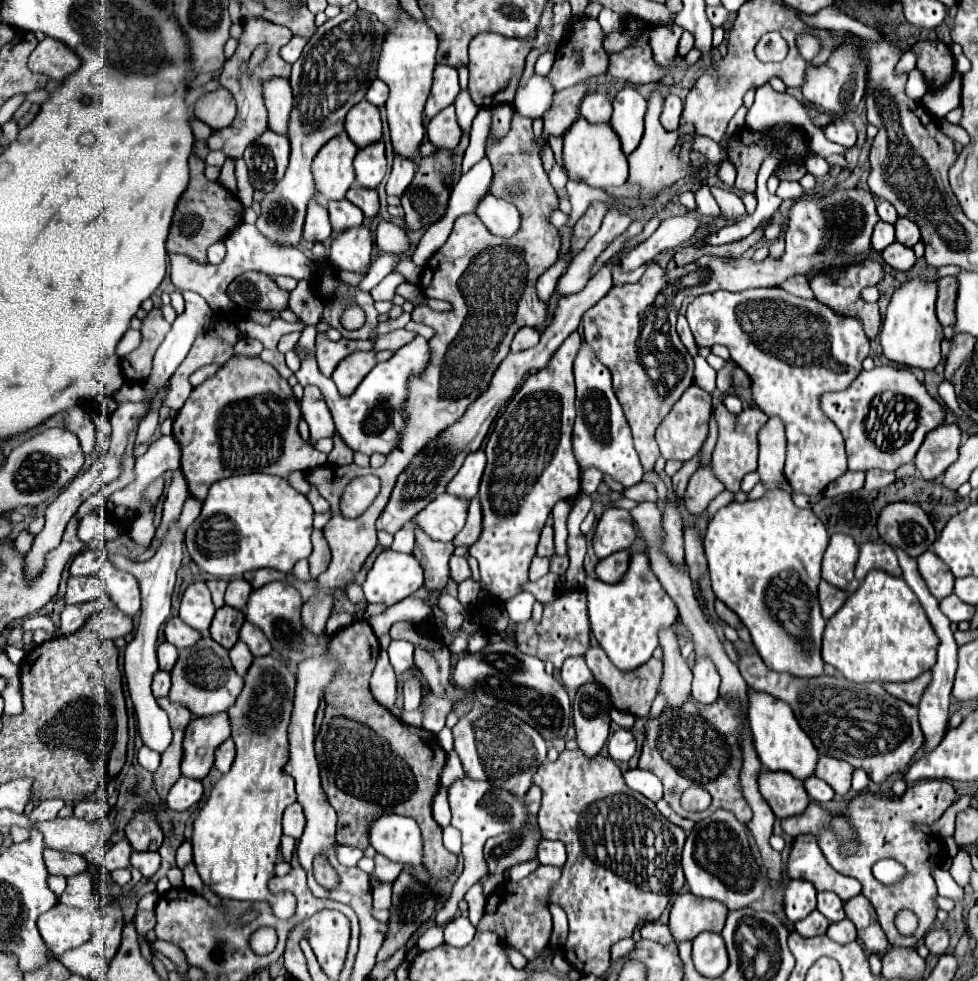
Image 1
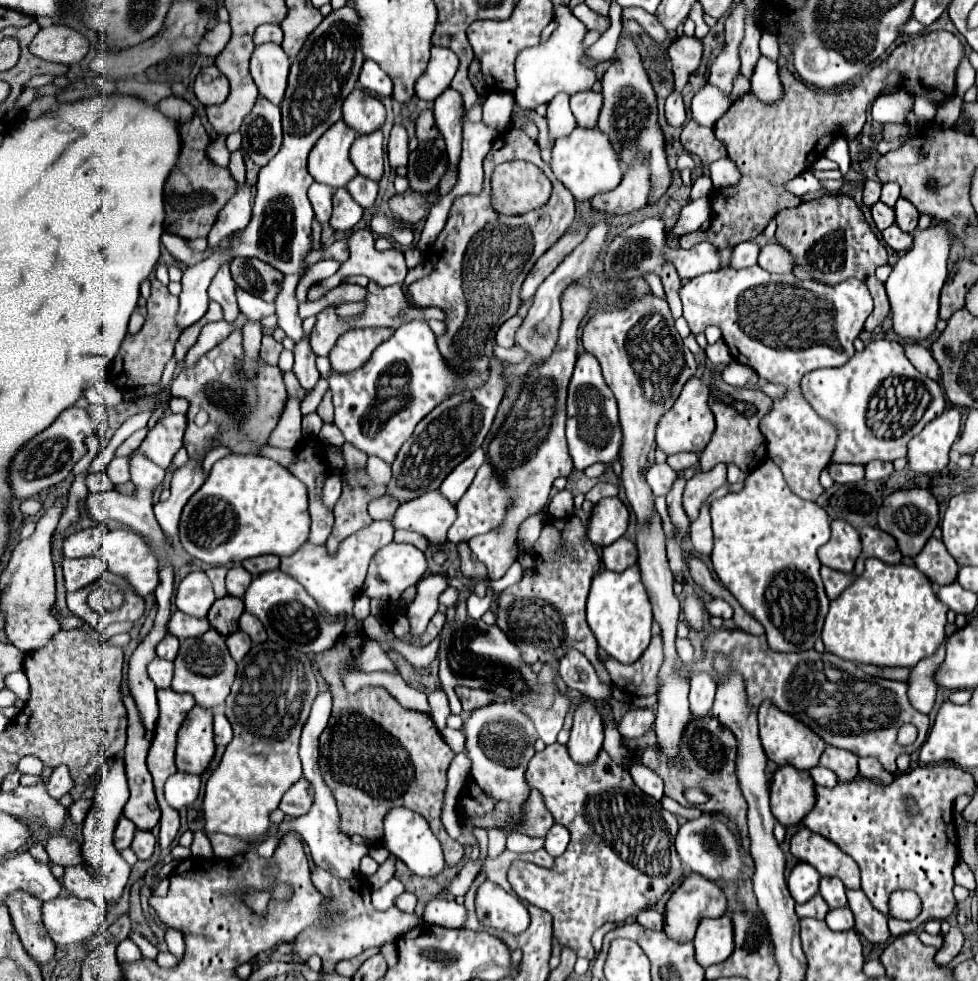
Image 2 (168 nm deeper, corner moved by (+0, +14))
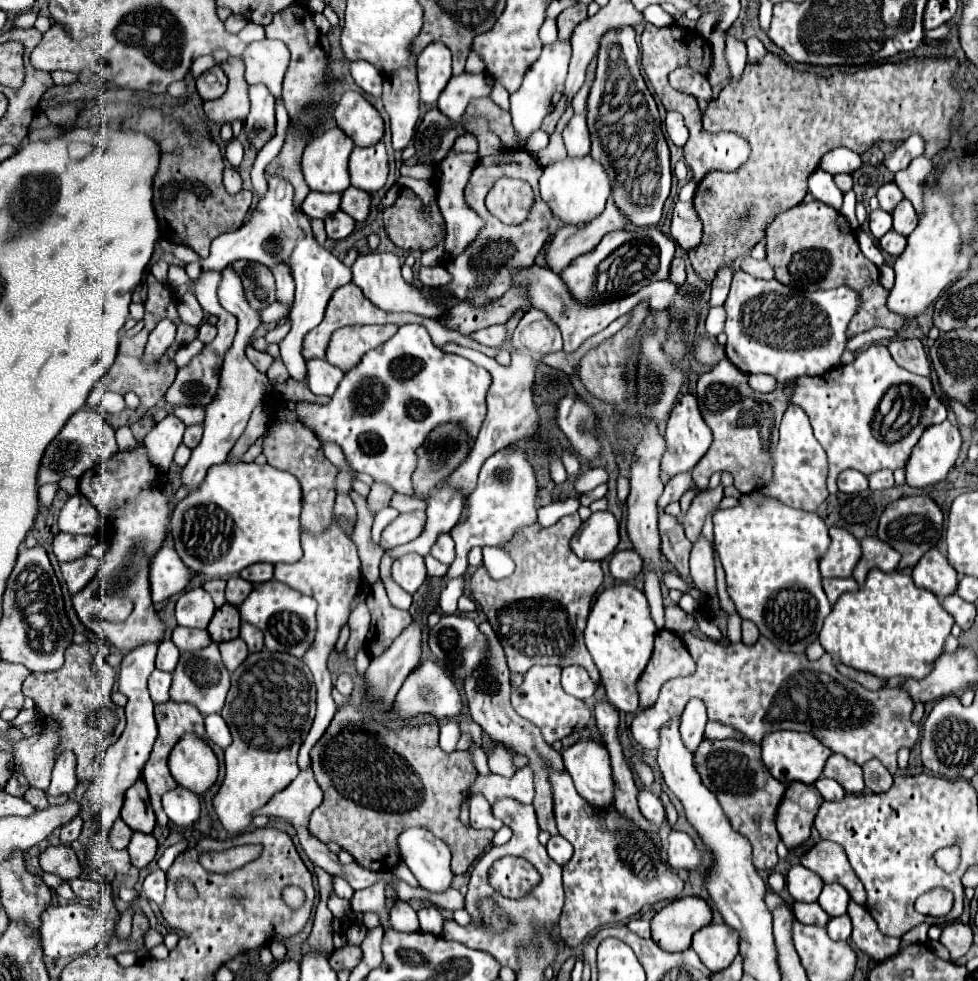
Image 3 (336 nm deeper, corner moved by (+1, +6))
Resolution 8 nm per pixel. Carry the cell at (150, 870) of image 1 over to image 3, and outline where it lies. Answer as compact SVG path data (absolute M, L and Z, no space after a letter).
M134 832L130 844L128 844L128 854L132 858L132 866L144 868L146 864L152 862L156 854L156 838L152 834L138 834Z

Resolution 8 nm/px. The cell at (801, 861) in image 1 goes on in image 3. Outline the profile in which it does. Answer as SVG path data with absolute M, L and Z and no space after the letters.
M820 840L800 858L800 864L806 866L808 870L816 872L826 884L828 882L842 884L854 902L858 902L858 904L866 902L864 886L858 880L858 876L854 874L852 866L844 854L844 848L840 844Z

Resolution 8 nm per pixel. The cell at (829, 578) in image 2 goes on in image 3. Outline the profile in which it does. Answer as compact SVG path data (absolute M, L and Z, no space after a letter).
M824 578L822 586L824 586L824 592L826 592L830 604L836 604L836 600L844 592L852 592L852 590L858 588L858 584L856 584L854 578Z

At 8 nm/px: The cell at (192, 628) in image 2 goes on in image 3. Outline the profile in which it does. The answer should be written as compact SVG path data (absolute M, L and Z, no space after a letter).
M176 626L172 632L172 642L184 652L184 650L196 650L196 648L204 648L206 644L210 644L210 634L206 630L194 630L194 628L184 628L184 626Z

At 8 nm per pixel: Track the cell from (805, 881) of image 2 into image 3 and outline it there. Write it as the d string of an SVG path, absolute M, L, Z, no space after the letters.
M792 866L786 878L786 886L796 902L816 902L824 882L818 874L810 872L804 866Z

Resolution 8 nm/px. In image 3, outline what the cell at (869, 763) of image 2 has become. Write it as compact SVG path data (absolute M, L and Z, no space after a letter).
M872 758L870 762L866 762L862 766L864 770L864 782L866 782L866 788L870 792L888 792L892 788L892 774L888 772L886 766L880 764L880 760Z

